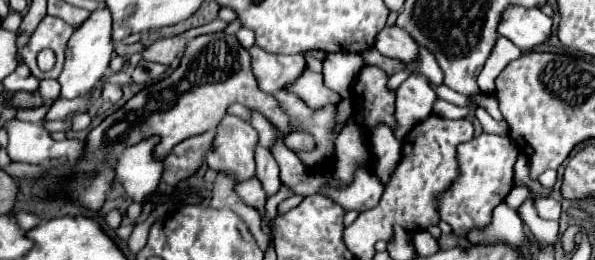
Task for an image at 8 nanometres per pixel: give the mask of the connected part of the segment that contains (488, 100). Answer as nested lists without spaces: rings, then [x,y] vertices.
[[[478,93],[478,95],[474,95],[472,97],[478,105],[482,105],[496,121],[502,121],[504,117],[502,117],[502,113],[498,111],[498,105],[496,105],[496,97],[494,95],[482,95],[482,93]]]

